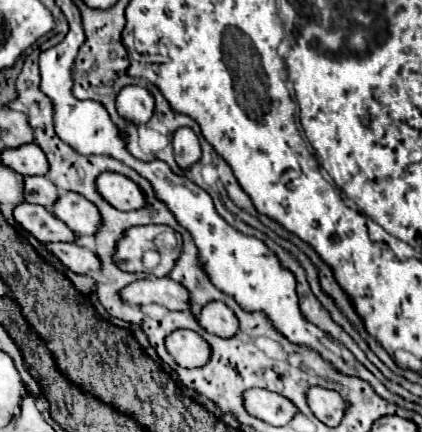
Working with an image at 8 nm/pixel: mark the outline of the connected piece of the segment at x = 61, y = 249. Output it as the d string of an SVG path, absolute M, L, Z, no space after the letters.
M46 242L42 244L52 256L56 256L68 270L76 274L86 274L90 270L98 270L100 262L96 260L96 254L74 244L74 242Z

